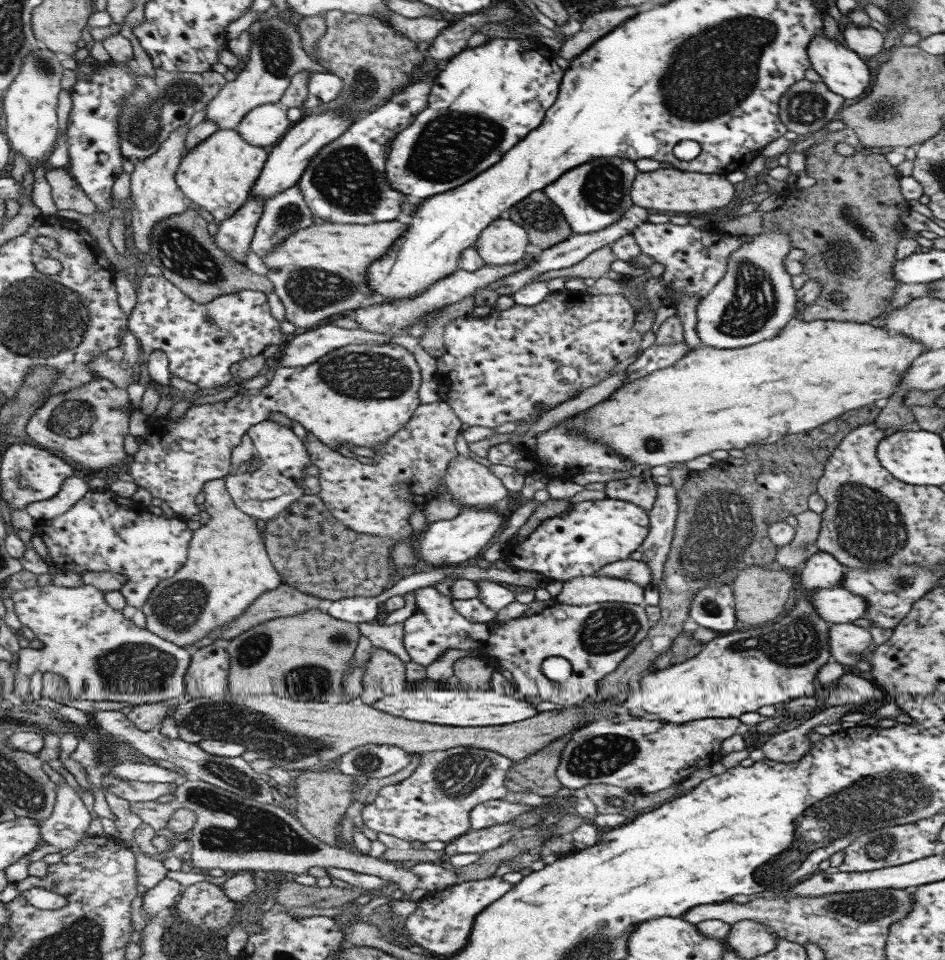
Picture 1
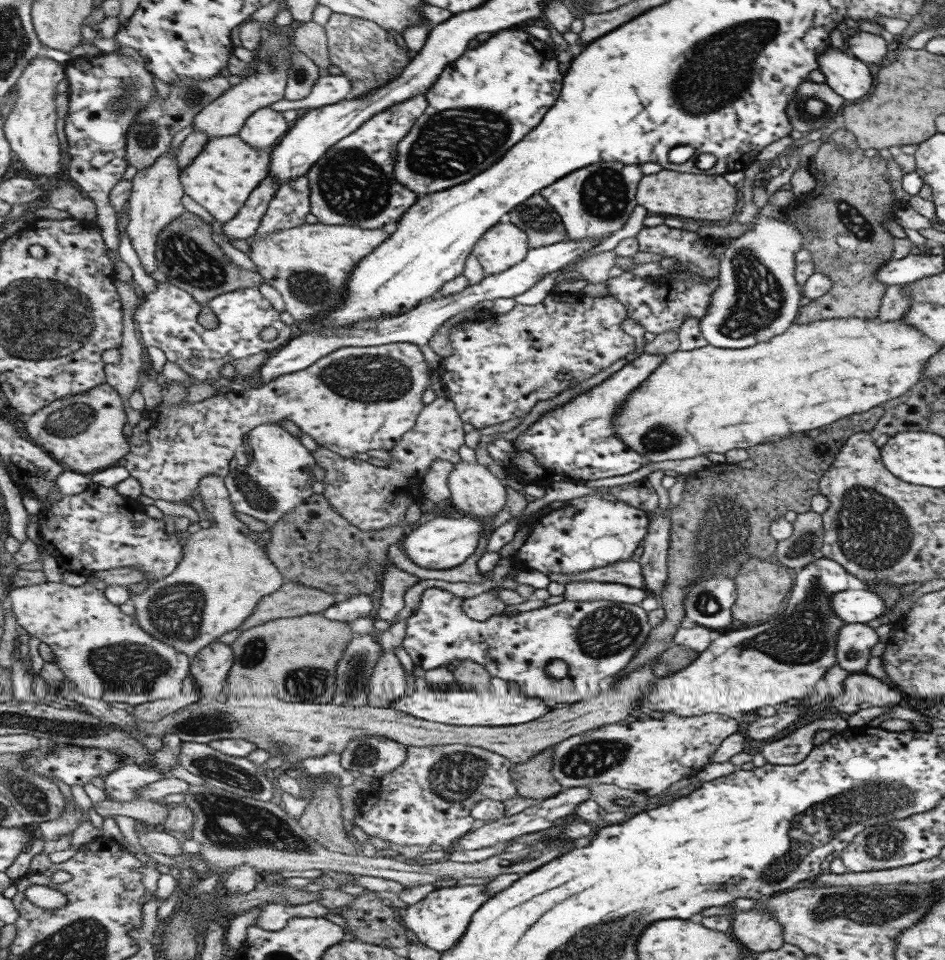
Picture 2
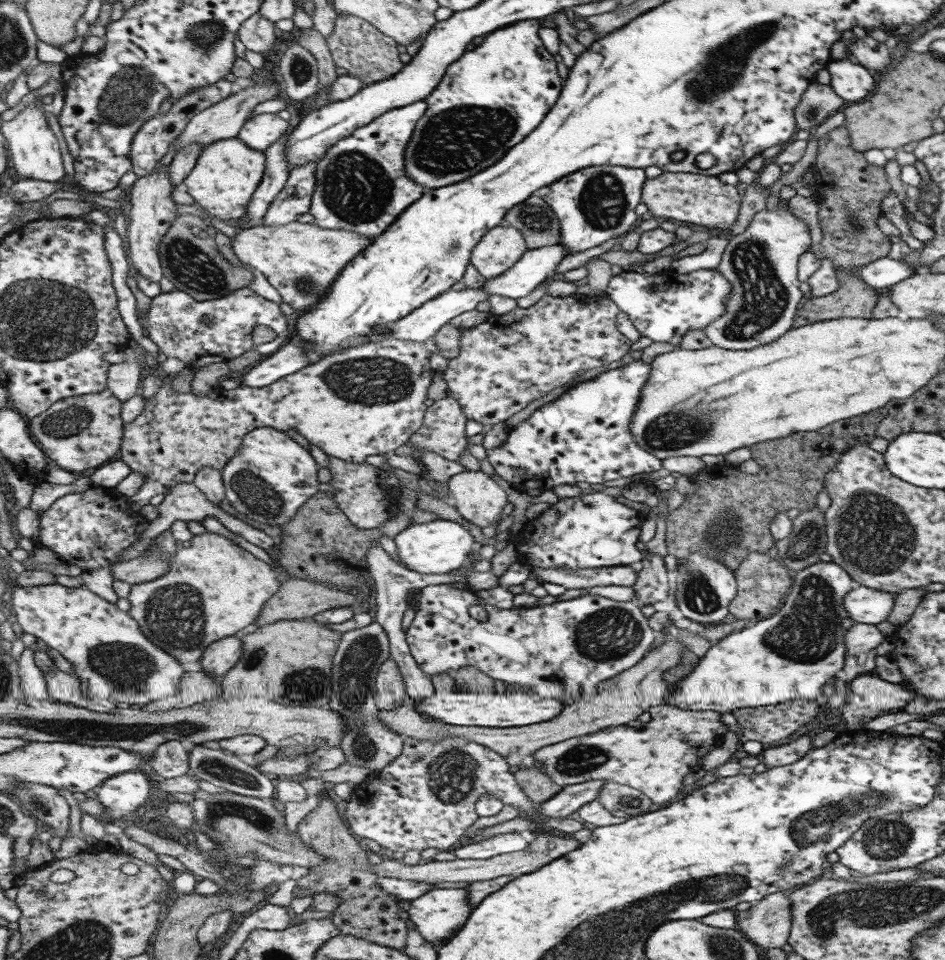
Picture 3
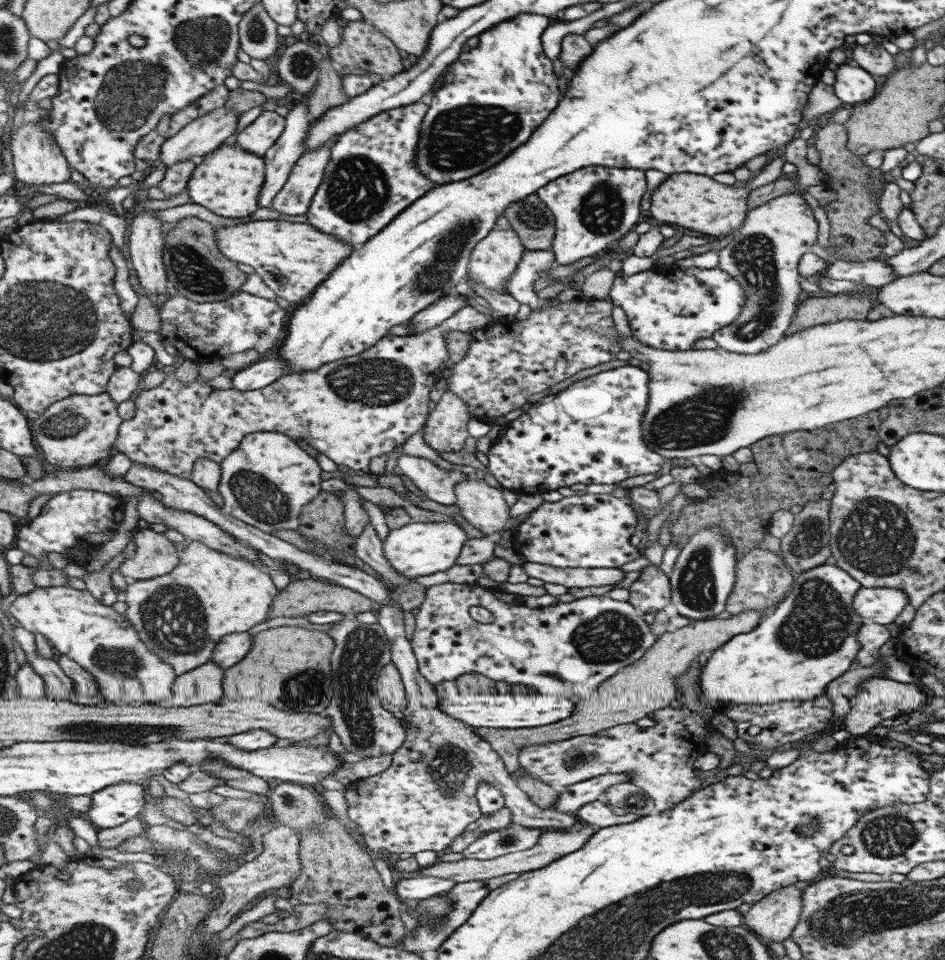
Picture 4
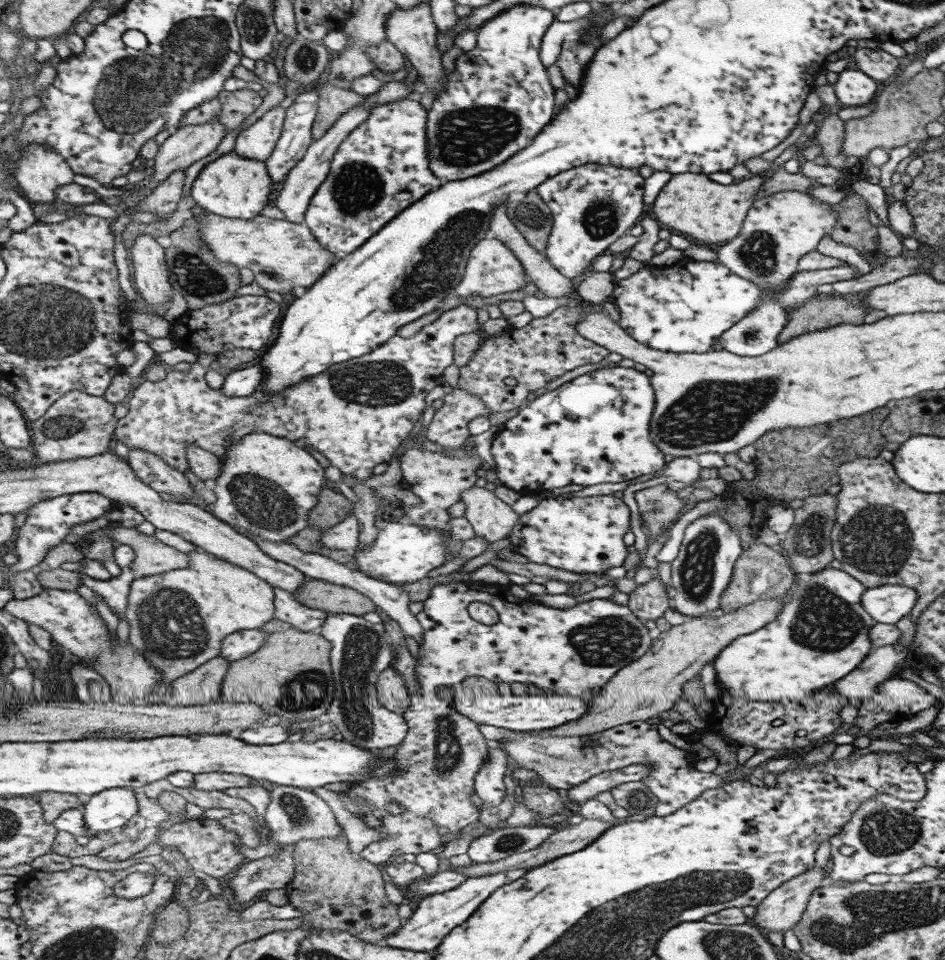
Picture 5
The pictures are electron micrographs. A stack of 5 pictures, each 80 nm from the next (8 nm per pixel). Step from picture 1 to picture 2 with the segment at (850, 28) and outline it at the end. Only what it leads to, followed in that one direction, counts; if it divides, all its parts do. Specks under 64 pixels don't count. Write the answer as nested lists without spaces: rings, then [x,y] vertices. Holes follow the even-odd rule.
[[[860,30],[851,34],[851,36],[847,38],[846,44],[848,52],[851,52],[852,55],[861,62],[869,63],[870,66],[875,66],[890,48],[890,46],[883,41],[881,35]]]

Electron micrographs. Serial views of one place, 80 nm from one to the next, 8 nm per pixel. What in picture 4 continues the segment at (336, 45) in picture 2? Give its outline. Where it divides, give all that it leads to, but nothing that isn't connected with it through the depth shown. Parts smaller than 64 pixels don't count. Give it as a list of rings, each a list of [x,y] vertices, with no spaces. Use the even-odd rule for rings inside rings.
[[[364,18],[349,21],[342,24],[342,39],[336,46],[326,49],[329,56],[342,66],[361,68],[377,73],[382,77],[394,77],[396,74],[405,71],[403,58],[399,54],[399,49],[393,39],[385,36],[379,30],[368,29]]]

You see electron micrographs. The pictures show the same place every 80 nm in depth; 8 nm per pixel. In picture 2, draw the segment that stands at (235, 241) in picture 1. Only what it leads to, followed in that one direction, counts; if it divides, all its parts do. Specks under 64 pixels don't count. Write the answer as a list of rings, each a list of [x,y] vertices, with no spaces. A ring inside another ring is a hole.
[[[273,177],[265,179],[252,193],[252,197],[248,198],[239,214],[228,223],[223,224],[223,233],[226,240],[239,238],[239,240],[248,242],[260,228],[261,221],[269,210],[269,203],[280,190],[281,185],[283,183],[279,183]]]

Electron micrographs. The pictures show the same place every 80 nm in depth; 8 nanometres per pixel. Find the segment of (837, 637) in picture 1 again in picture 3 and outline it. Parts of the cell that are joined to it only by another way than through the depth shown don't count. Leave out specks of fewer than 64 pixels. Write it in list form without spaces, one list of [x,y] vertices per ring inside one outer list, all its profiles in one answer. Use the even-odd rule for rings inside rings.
[[[855,623],[845,632],[845,662],[841,673],[847,682],[858,675],[873,673],[875,648],[884,638],[871,624]]]

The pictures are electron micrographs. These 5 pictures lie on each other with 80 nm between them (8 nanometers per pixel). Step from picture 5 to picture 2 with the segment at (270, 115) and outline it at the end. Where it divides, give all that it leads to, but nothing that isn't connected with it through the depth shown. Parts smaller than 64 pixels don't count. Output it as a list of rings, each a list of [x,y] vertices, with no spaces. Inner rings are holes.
[[[270,107],[257,110],[246,122],[238,136],[257,149],[275,148],[292,129],[283,112]]]

